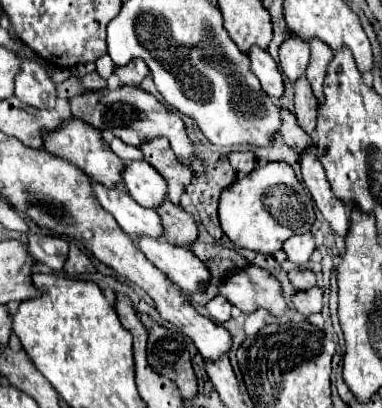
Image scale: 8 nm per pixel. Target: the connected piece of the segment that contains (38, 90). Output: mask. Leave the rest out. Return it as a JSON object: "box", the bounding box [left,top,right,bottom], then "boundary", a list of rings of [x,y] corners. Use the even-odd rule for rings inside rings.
{"box":[16,60,56,108],"boundary":[[[22,60],[22,70],[16,76],[16,98],[34,108],[54,108],[56,86],[48,78],[48,66],[38,66],[32,60]]]}

